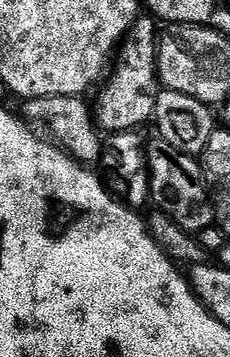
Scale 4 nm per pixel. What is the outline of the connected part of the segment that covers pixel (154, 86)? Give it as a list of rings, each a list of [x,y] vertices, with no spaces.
[[[152,16],[137,17],[133,21],[133,27],[122,38],[115,55],[115,61],[111,66],[111,73],[104,79],[100,89],[96,91],[96,94],[98,93],[97,103],[94,101],[91,106],[98,127],[106,135],[137,132],[142,129],[140,126],[144,122],[147,124],[153,122],[153,113],[159,93],[159,79],[157,77],[158,41],[159,22]]]

